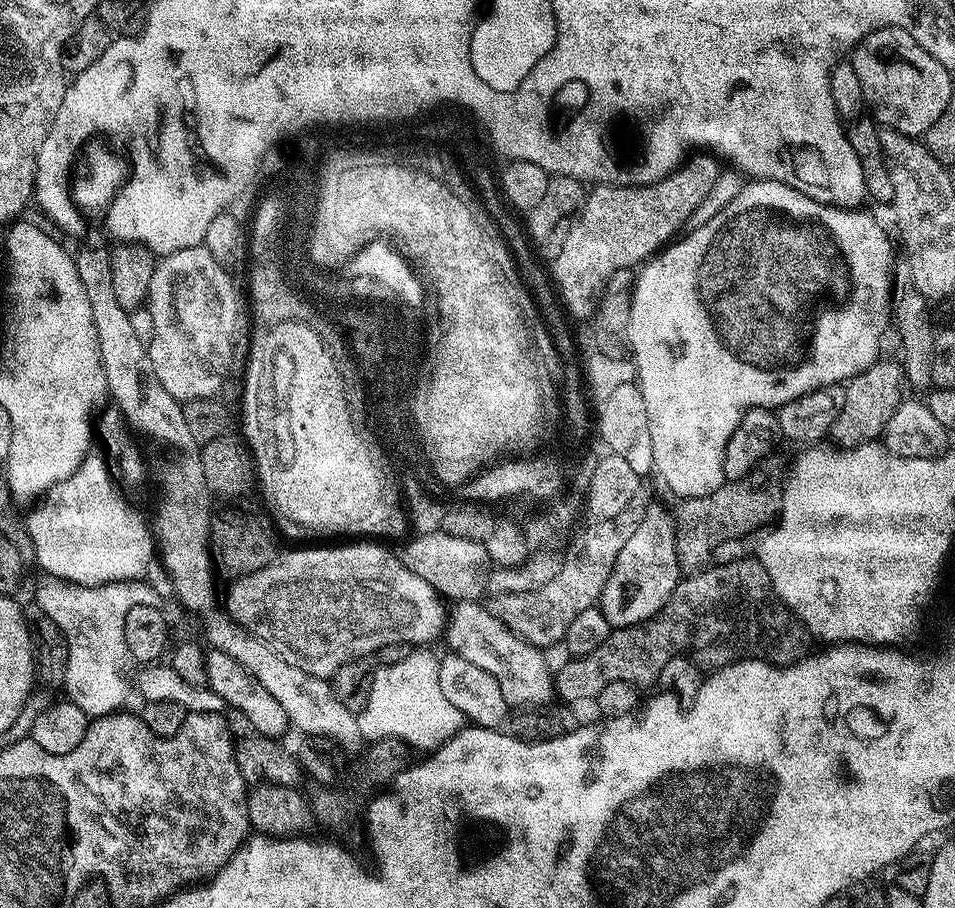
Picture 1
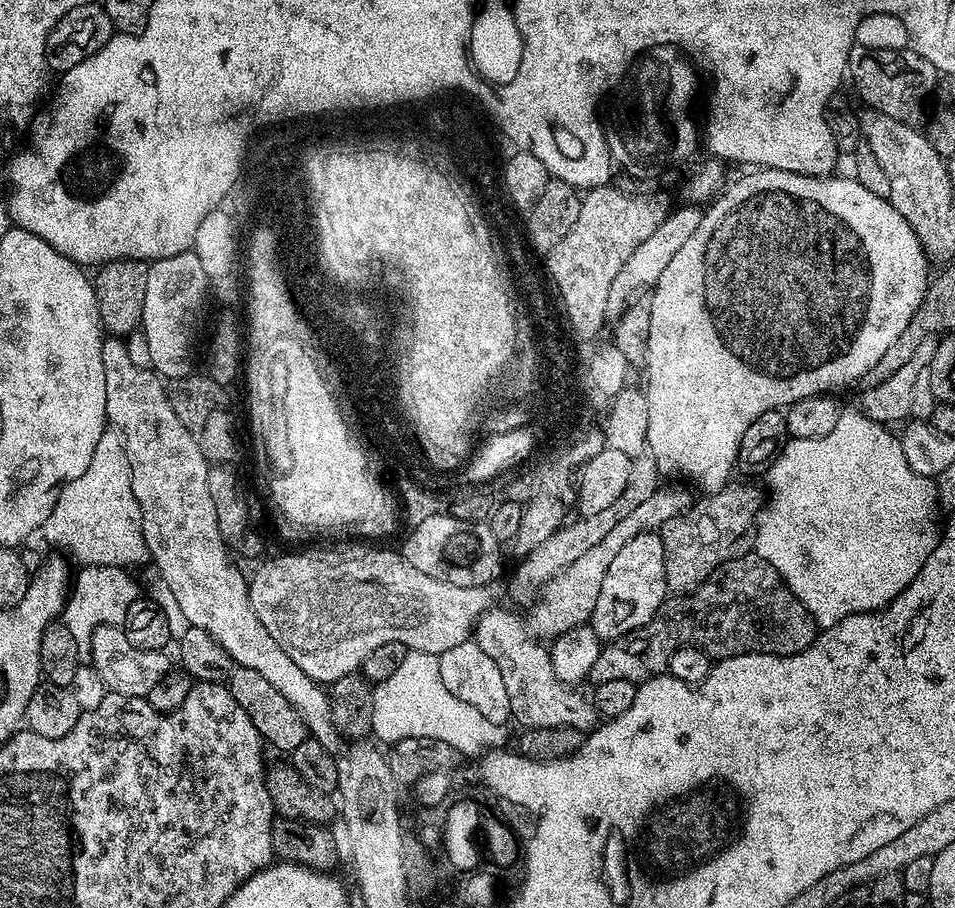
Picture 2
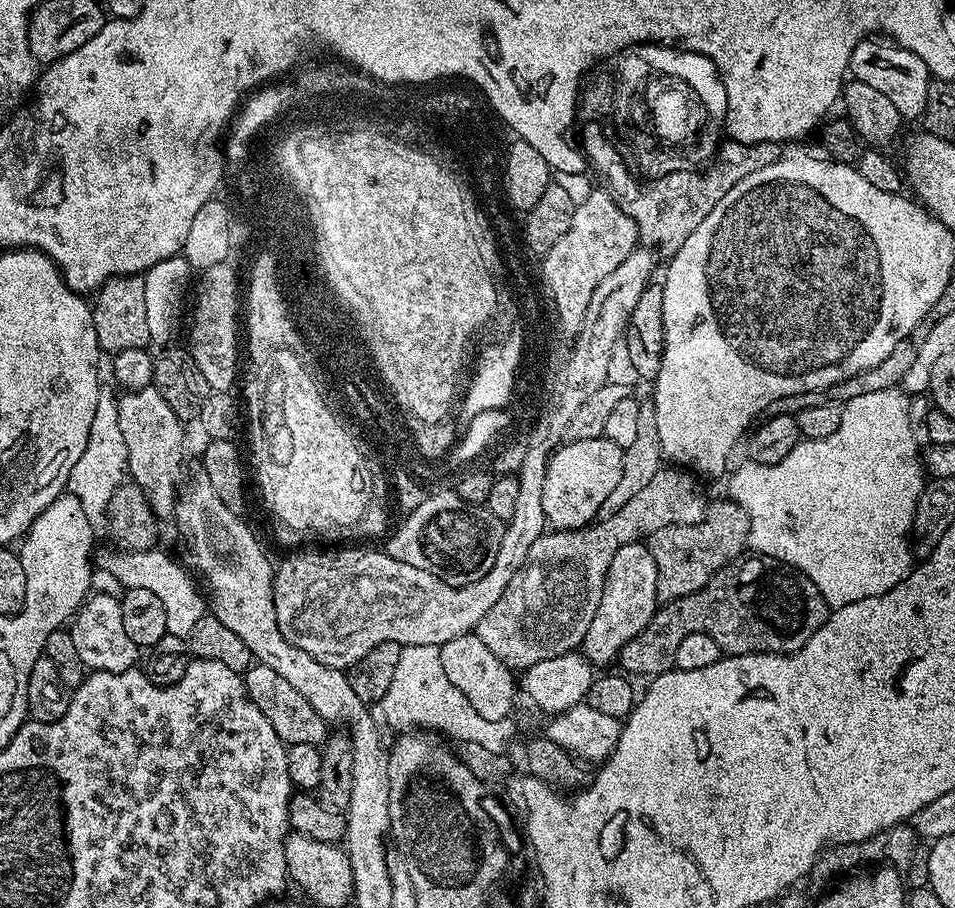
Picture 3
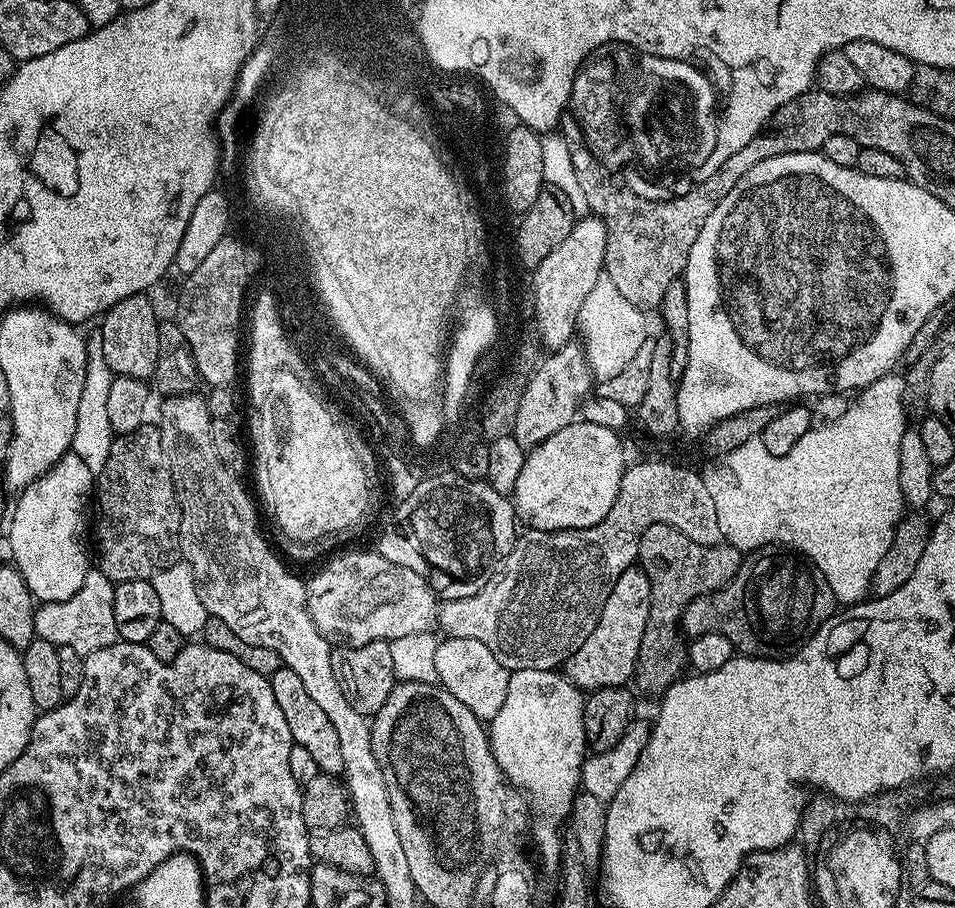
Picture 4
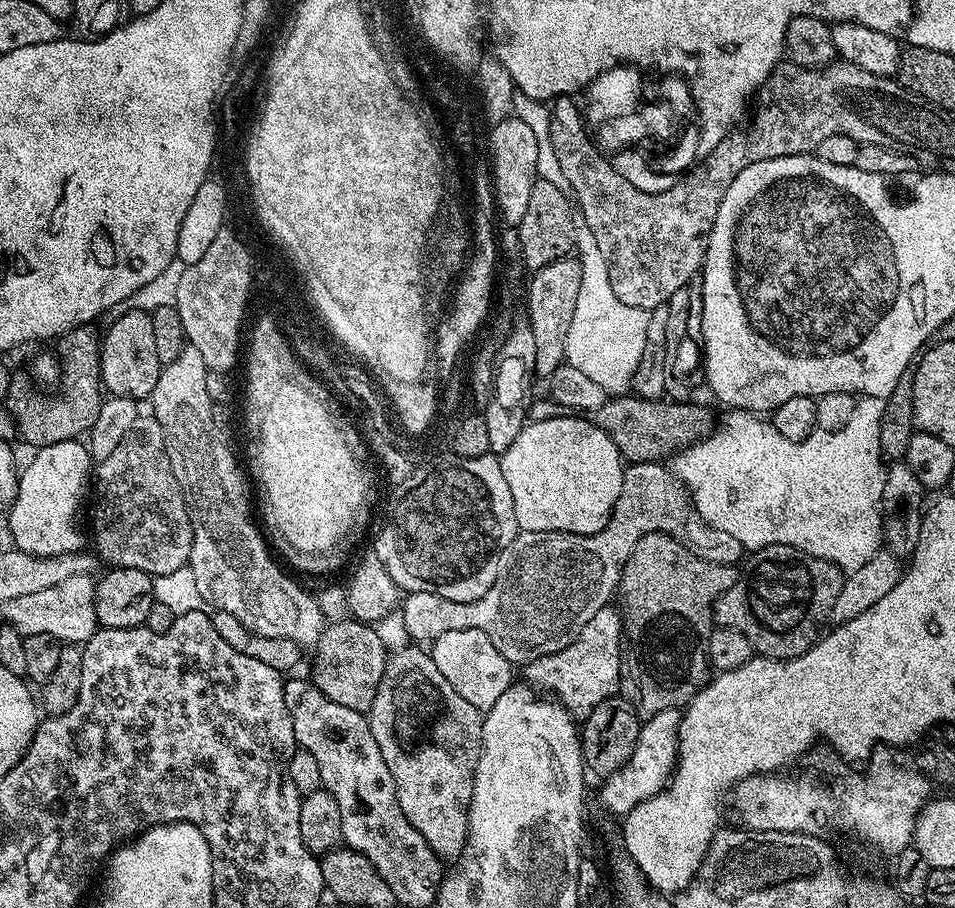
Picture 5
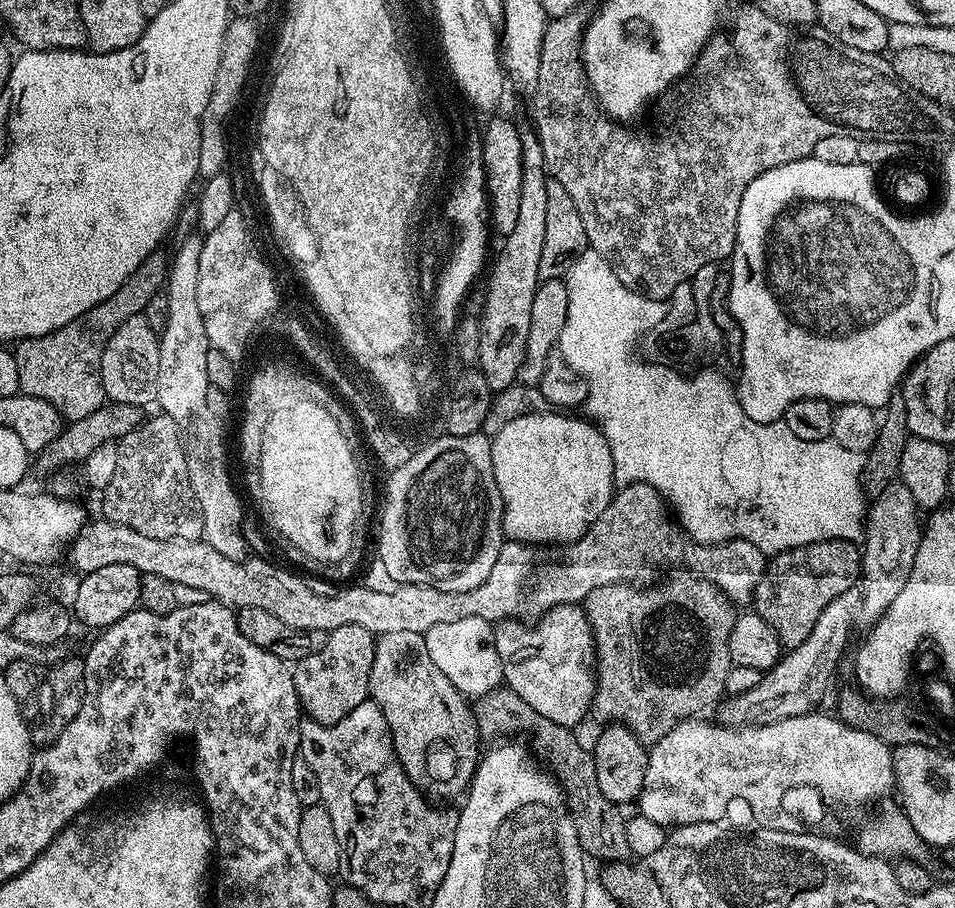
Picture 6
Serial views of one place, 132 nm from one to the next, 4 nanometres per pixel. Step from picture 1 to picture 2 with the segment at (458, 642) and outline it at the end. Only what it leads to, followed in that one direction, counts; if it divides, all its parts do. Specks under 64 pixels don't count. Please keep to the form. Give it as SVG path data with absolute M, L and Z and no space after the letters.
M493 606L481 616L476 623L474 639L483 653L489 658L494 658L494 666L498 666L498 671L502 674L502 682L506 685L506 698L510 698L511 719L524 724L525 729L530 728L573 728L582 733L589 733L597 727L598 713L589 697L579 696L579 691L565 686L557 680L554 668L548 657L549 649L540 643L528 631L525 621L520 620L512 612L507 612L504 608Z

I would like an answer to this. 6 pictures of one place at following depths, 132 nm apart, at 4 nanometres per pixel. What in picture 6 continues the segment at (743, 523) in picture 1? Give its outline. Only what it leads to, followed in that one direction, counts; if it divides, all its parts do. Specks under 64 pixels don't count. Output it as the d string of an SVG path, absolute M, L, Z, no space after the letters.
M676 570L673 572L676 573L673 576L666 577L664 584L658 585L657 588L631 588L628 582L598 586L598 590L590 590L590 594L582 602L584 613L590 622L594 637L596 693L592 699L591 711L593 713L597 712L604 719L604 722L625 724L645 746L656 744L679 720L695 717L697 714L700 714L700 711L707 704L714 703L713 705L715 705L725 695L728 687L728 674L732 671L733 667L730 650L728 649L728 639L730 638L730 630L734 626L738 615L737 605L728 600L726 594L722 594L722 590L718 590L718 586L714 586L706 578L702 578L697 573L687 570Z

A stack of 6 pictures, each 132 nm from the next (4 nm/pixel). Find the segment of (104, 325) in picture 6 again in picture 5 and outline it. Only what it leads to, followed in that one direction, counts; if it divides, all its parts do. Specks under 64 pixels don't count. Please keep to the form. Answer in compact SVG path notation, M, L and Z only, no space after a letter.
M92 326L72 328L59 337L60 354L58 352L58 360L62 367L59 369L58 387L55 389L57 392L49 400L42 393L36 392L35 386L32 385L33 377L27 371L25 373L19 372L19 370L13 371L10 390L2 397L2 404L3 407L8 409L8 413L16 424L19 439L22 438L30 445L30 448L45 448L56 442L75 440L87 435L88 431L93 428L102 403L102 395L100 396L100 392L102 393L102 381L100 379L100 346L102 340L98 332L96 336L94 329L95 327Z

